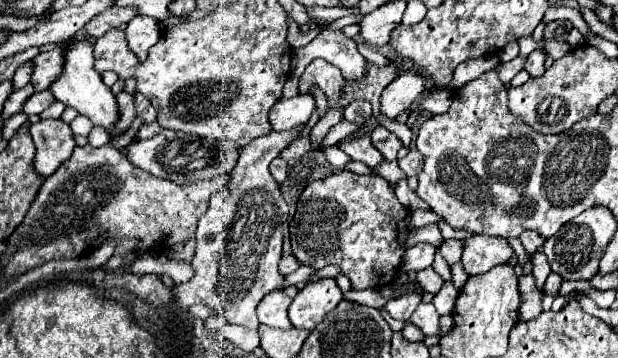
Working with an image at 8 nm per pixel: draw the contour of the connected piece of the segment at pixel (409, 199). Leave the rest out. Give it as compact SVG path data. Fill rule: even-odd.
M406 179L398 181L396 197L398 197L398 201L400 201L400 203L402 203L406 209L430 209L426 201L422 201L422 199L420 199L420 197L418 197L414 191L410 191L410 189L408 189L408 185L406 185Z

